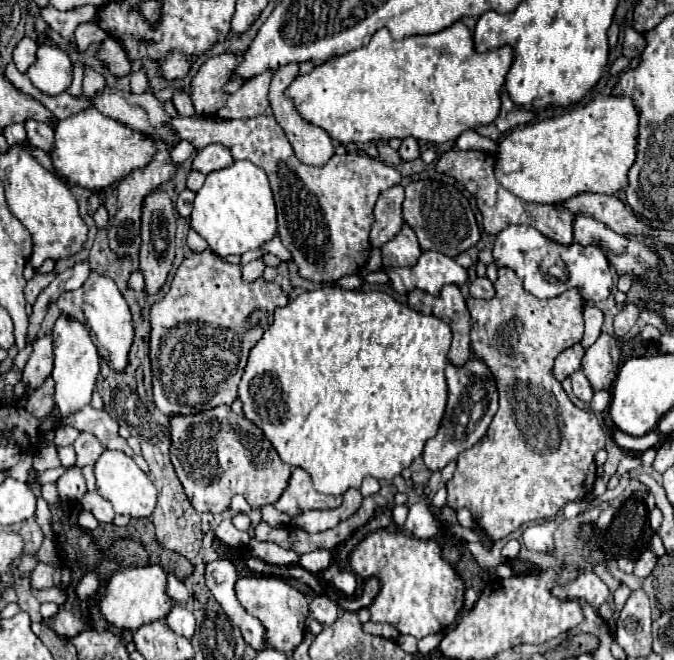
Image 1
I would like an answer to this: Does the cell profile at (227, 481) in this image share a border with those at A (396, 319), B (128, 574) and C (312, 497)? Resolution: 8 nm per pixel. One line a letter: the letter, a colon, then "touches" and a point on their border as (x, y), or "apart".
A: touches (268, 439)
B: apart
C: touches (285, 487)

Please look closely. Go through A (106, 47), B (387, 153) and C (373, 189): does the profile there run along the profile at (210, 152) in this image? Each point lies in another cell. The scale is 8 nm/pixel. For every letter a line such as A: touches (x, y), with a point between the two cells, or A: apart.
A: apart
B: apart
C: touches (222, 145)

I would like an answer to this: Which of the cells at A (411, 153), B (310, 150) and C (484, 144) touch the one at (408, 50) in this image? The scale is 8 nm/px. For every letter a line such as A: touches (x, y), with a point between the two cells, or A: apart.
A: touches (412, 137)
B: touches (302, 115)
C: touches (465, 131)

